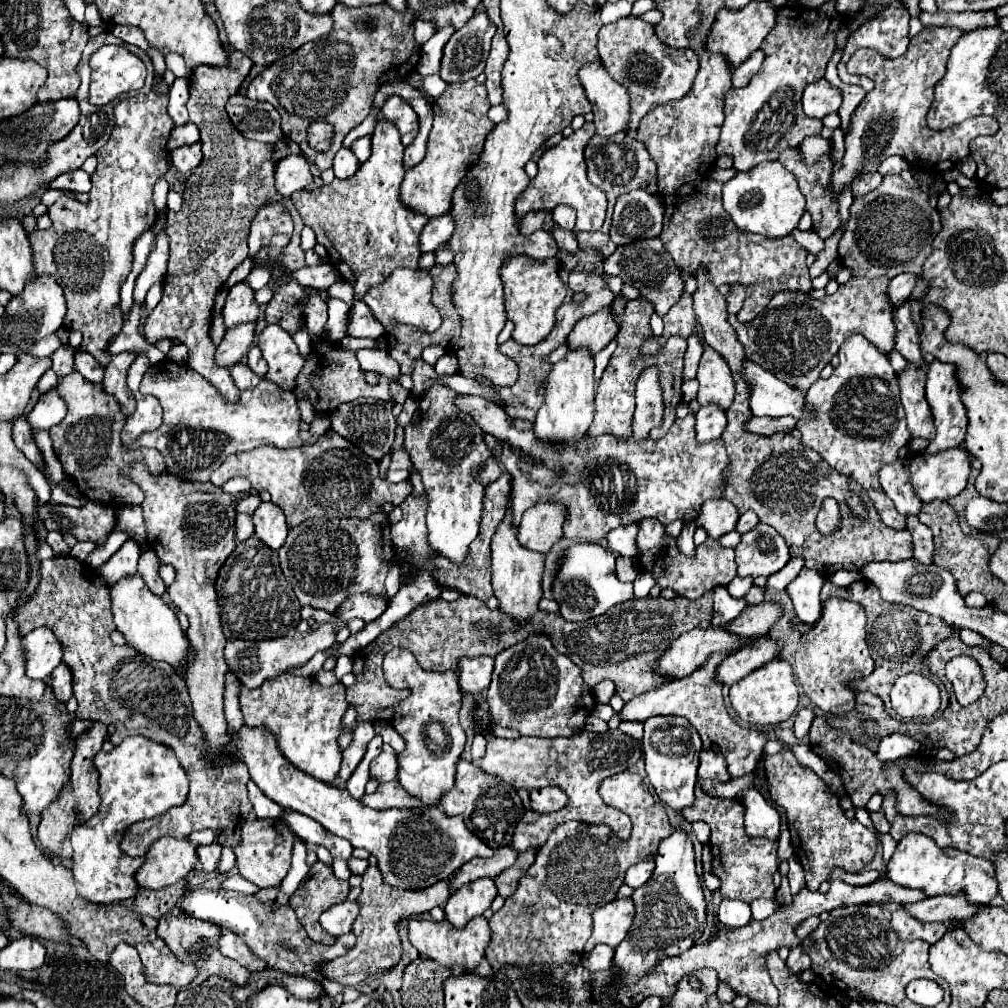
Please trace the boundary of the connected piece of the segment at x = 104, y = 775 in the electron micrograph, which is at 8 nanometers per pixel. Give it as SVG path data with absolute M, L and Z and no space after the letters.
M129 736L121 744L117 744L111 752L99 752L95 758L95 766L99 770L99 794L101 794L101 806L99 812L85 824L73 830L71 842L73 842L73 874L77 882L77 894L81 894L89 902L97 904L113 904L127 900L137 894L139 884L135 882L135 872L143 866L146 857L131 857L123 854L119 848L119 842L133 822L145 820L145 818L155 818L165 814L173 806L181 806L187 800L189 794L189 778L185 774L185 768L179 764L175 758L173 750L167 746L161 746L157 742L149 742L147 738L141 736Z

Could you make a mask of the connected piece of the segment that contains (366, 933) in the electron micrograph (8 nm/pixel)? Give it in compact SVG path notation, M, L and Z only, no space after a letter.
M369 866L367 872L363 874L363 882L361 882L363 892L357 900L357 902L361 902L361 914L353 922L353 932L357 936L357 944L345 956L325 962L325 964L317 966L317 970L323 976L337 980L343 986L357 986L359 982L367 980L369 976L377 974L379 970L393 968L401 958L401 940L399 940L399 932L397 932L397 922L407 918L409 914L431 912L435 906L445 906L445 902L451 896L449 880L455 874L457 872L453 872L449 878L445 878L425 890L399 890L399 888L393 888L383 882L377 866Z

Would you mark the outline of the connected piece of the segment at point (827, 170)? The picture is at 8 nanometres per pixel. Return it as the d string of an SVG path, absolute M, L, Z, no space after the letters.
M787 148L781 152L779 162L797 176L801 192L807 198L807 212L813 218L813 228L821 238L829 238L831 234L835 234L835 230L839 228L839 200L835 196L835 192L831 190L831 174L833 174L833 164L831 164L831 156L823 156L819 158L813 166L807 166L801 158L801 152L797 148Z

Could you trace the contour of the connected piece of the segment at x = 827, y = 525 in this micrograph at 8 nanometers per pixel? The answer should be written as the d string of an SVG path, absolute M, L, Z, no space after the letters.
M827 498L821 506L821 512L819 512L819 518L817 518L817 528L823 532L823 534L831 534L837 526L837 518L839 518L839 506L833 498Z

